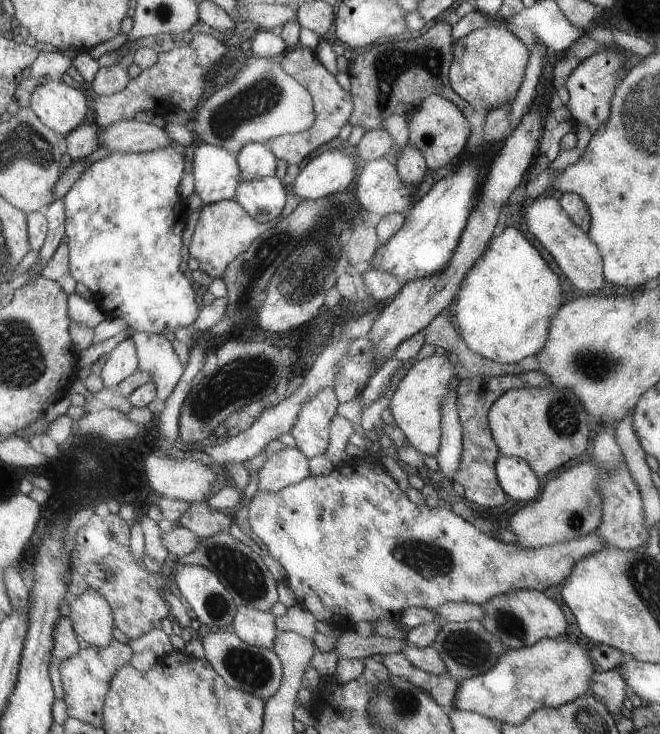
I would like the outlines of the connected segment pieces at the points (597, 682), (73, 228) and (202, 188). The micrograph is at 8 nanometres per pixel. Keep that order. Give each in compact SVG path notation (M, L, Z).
M619 668L607 672L593 672L593 682L589 682L587 696L603 698L605 706L609 706L609 712L613 712L615 718L621 718L623 700L629 696L629 690L619 674Z
M159 148L153 152L145 152L145 154L113 154L107 156L99 162L95 162L93 166L89 166L81 178L73 184L73 188L69 190L69 194L65 196L65 216L67 216L67 238L69 238L69 248L71 248L71 270L73 270L73 278L77 282L83 282L91 288L91 292L95 294L95 302L101 306L101 310L111 318L123 318L127 320L129 328L133 328L135 332L149 332L149 334L163 334L165 332L175 332L177 328L193 328L195 320L201 314L203 308L203 298L201 292L195 290L193 280L189 278L189 274L181 272L181 262L183 262L183 232L187 228L187 220L183 218L185 206L187 202L183 202L181 194L179 194L179 184L185 172L185 156L181 154L181 150L177 148Z
M199 144L193 154L195 194L203 204L237 200L237 188L241 182L239 156L211 144Z

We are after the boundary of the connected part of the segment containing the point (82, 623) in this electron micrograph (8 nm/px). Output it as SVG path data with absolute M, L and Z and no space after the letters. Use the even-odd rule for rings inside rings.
M87 590L79 596L63 600L73 618L73 626L81 642L97 648L109 648L113 642L113 630L117 628L113 608L99 590Z

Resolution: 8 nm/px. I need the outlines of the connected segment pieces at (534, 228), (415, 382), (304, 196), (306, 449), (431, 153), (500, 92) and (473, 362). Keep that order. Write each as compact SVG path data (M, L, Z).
M535 198L531 206L525 208L525 228L527 232L551 254L551 258L555 260L555 264L561 268L561 272L565 274L565 278L571 282L571 286L579 292L579 294L593 294L597 290L603 288L605 284L605 274L603 274L603 258L601 258L601 250L597 250L597 246L593 244L593 240L589 238L587 232L581 232L573 220L569 220L569 216L565 214L565 210L561 208L559 200L553 198Z
M431 354L419 362L415 362L407 374L399 380L391 402L389 402L389 412L395 420L395 428L405 436L407 444L413 446L419 454L427 456L437 456L441 450L443 438L441 438L441 404L443 398L447 396L449 390L449 378L453 376L453 366L447 358Z
M347 148L325 152L313 158L293 180L291 194L303 200L321 200L325 196L347 190L357 174L353 156Z
M329 386L311 396L297 416L295 428L291 430L297 448L311 458L327 456L329 450L329 426L337 416L337 386Z
M429 96L413 114L407 116L407 144L417 148L425 158L427 170L437 172L439 168L447 168L447 164L461 154L465 148L465 140L469 136L469 122L463 118L463 112L457 110L455 104L441 96Z
M487 26L469 32L453 44L453 66L449 66L449 84L453 84L453 92L461 96L467 104L475 98L481 100L485 110L511 104L515 94L525 78L525 70L529 66L529 48L521 44L521 40L509 32L509 28Z
M443 312L435 316L425 328L425 344L431 344L435 348L443 348L449 356L455 358L457 364L461 364L471 376L475 374L489 374L489 376L503 376L503 374L521 374L525 370L539 370L537 368L537 358L529 356L523 362L517 364L497 364L491 360L485 360L471 350L463 346L463 340L459 332L453 326L453 320Z

